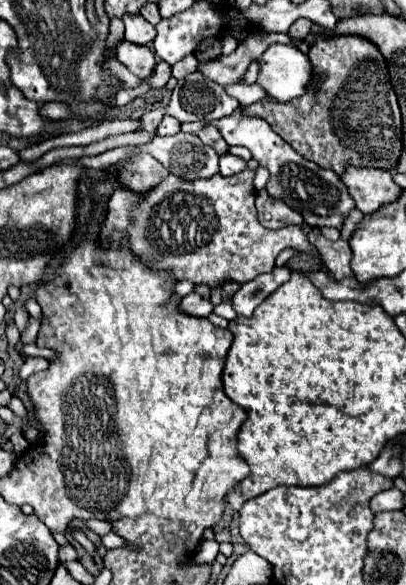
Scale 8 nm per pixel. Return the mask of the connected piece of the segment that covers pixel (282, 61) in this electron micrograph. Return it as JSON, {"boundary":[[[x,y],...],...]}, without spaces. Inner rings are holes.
{"boundary":[[[271,45],[261,55],[261,71],[257,83],[265,87],[267,95],[285,103],[295,97],[301,97],[315,83],[325,79],[323,73],[317,73],[305,53],[293,45]]]}

